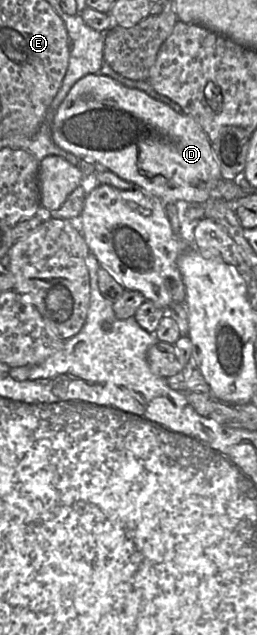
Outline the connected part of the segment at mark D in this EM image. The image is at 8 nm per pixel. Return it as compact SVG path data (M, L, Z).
M102 74L87 75L73 85L53 116L51 131L53 142L64 151L75 155L79 159L84 159L88 162L94 162L98 166L115 173L123 180L133 183L148 194L160 199L164 204L176 203L178 201L207 201L208 199L212 198L211 191L222 178L219 164L212 151L212 142L208 139L205 132L191 116L186 114L179 114L167 104L153 99L145 92L126 87L121 83L113 80L112 78Z

